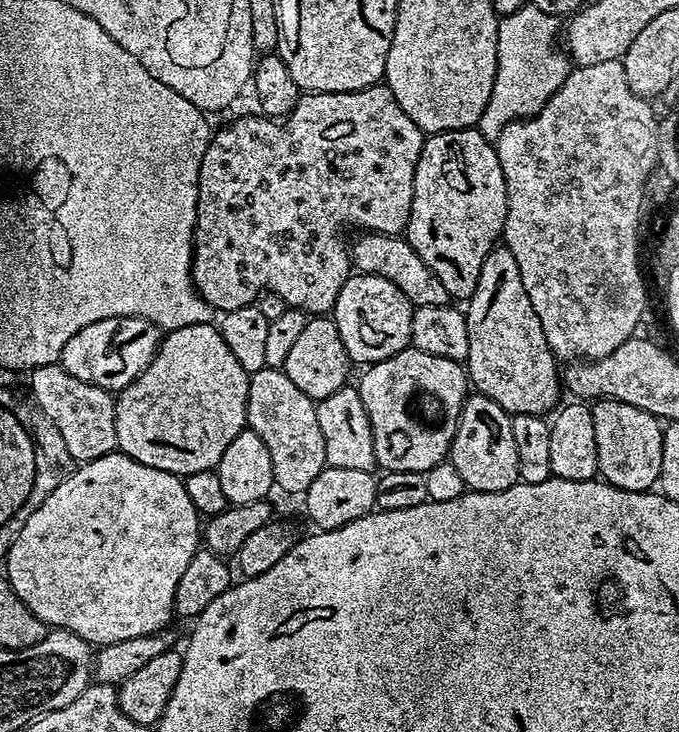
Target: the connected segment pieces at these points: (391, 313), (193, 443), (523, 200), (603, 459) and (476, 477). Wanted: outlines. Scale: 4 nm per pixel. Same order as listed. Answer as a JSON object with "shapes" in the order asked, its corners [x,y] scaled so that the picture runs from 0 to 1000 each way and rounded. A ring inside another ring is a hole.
{"shapes":[[[[518,374],[495,408],[492,436],[504,473],[520,499],[555,497],[602,474],[610,419],[568,380]]],[[[317,441],[287,443],[286,445],[268,445],[267,448],[252,449],[240,460],[236,480],[230,482],[230,488],[224,490],[221,500],[215,500],[211,511],[197,522],[191,522],[191,527],[181,530],[169,542],[172,613],[215,637],[227,637],[227,642],[244,642],[250,648],[267,653],[286,648],[292,642],[317,641],[327,626],[327,620],[333,620],[333,609],[339,609],[339,604],[345,604],[345,598],[351,598],[351,593],[361,589],[362,575],[365,572],[362,549],[365,548],[367,512],[362,505],[356,505],[356,499],[352,497],[351,489],[345,489],[345,484],[339,484],[339,473],[333,473],[324,449]]],[[[913,82],[881,85],[881,90],[862,93],[844,92],[825,122],[801,141],[795,153],[747,169],[728,193],[733,221],[739,221],[739,238],[745,243],[748,272],[739,328],[751,347],[757,347],[757,358],[763,358],[769,391],[775,391],[775,402],[781,402],[786,429],[792,429],[792,440],[798,440],[798,456],[804,456],[804,467],[820,493],[884,492],[892,484],[910,478],[916,467],[932,463],[935,454],[931,452],[941,445],[943,436],[948,432],[948,377],[943,373],[943,288],[951,284],[946,254],[950,235],[954,235],[965,214],[966,191],[962,187],[962,173],[969,168],[969,160],[960,154],[954,142],[959,141],[950,133],[928,123],[928,112],[922,112],[922,96]]],[[[881,546],[870,553],[875,604],[881,604],[882,649],[923,672],[951,672],[968,665],[975,642],[973,575],[940,555],[909,546]]],[[[705,538],[691,540],[677,563],[663,627],[675,648],[680,648],[685,668],[698,672],[738,672],[754,667],[766,656],[754,568],[722,544]]]]}

